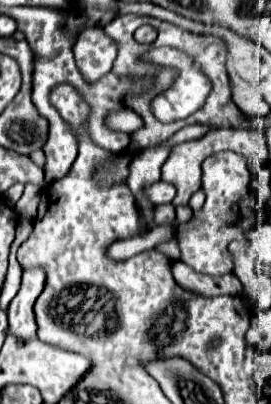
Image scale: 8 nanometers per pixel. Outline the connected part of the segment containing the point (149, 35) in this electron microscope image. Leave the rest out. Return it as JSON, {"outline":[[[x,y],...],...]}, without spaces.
{"outline":[[[143,25],[136,30],[134,38],[144,44],[151,44],[157,37],[157,31],[149,25]]]}

